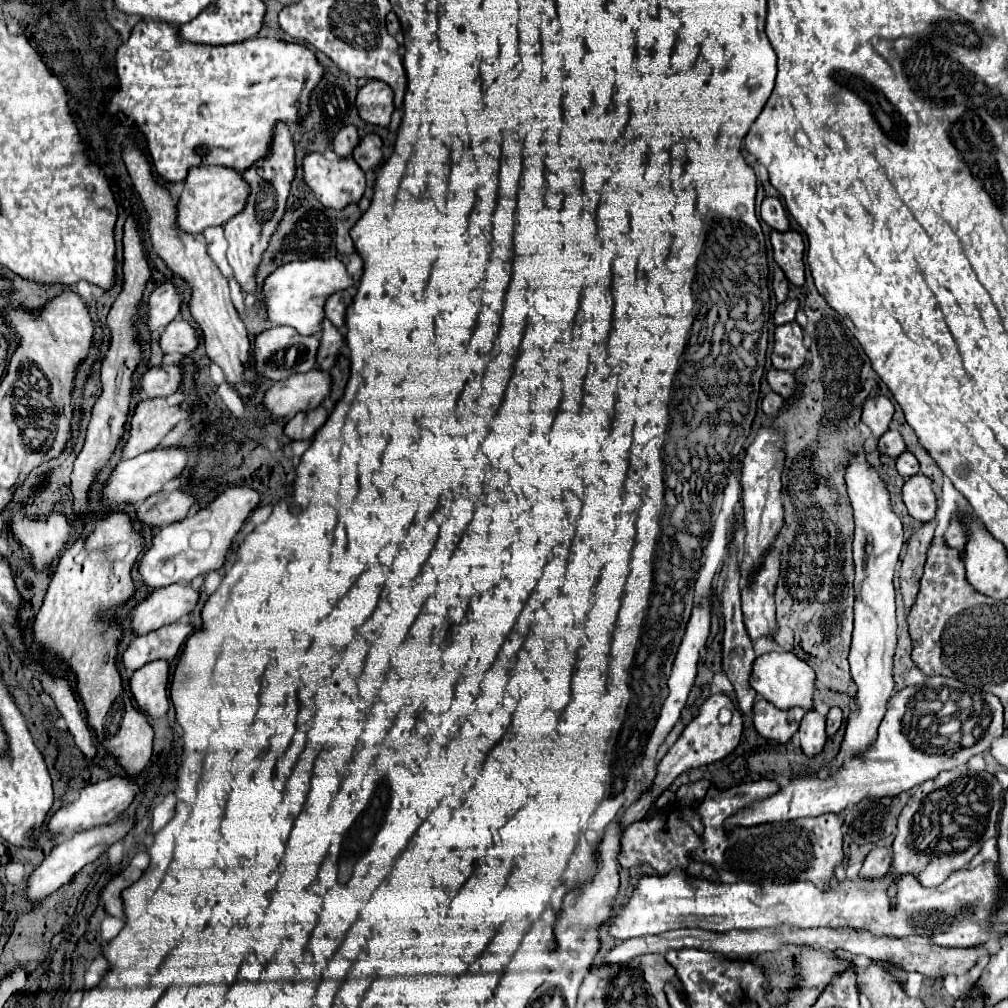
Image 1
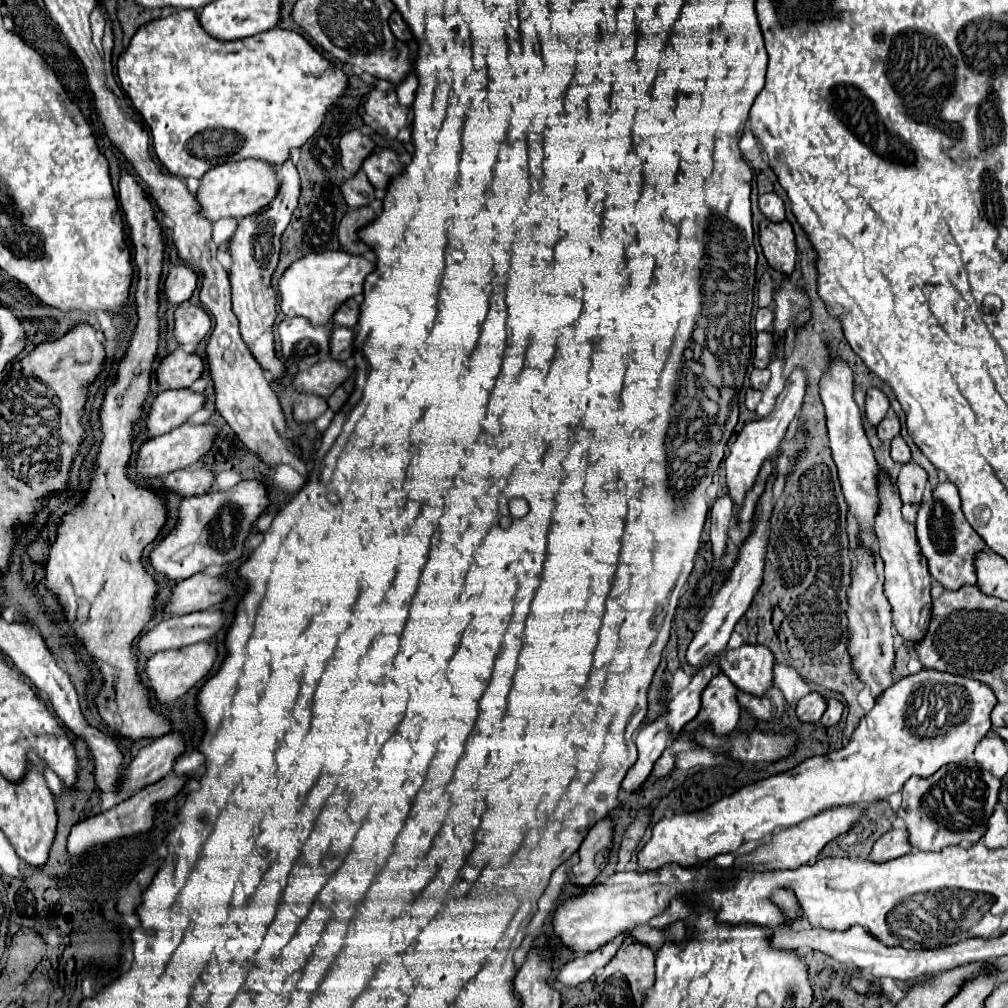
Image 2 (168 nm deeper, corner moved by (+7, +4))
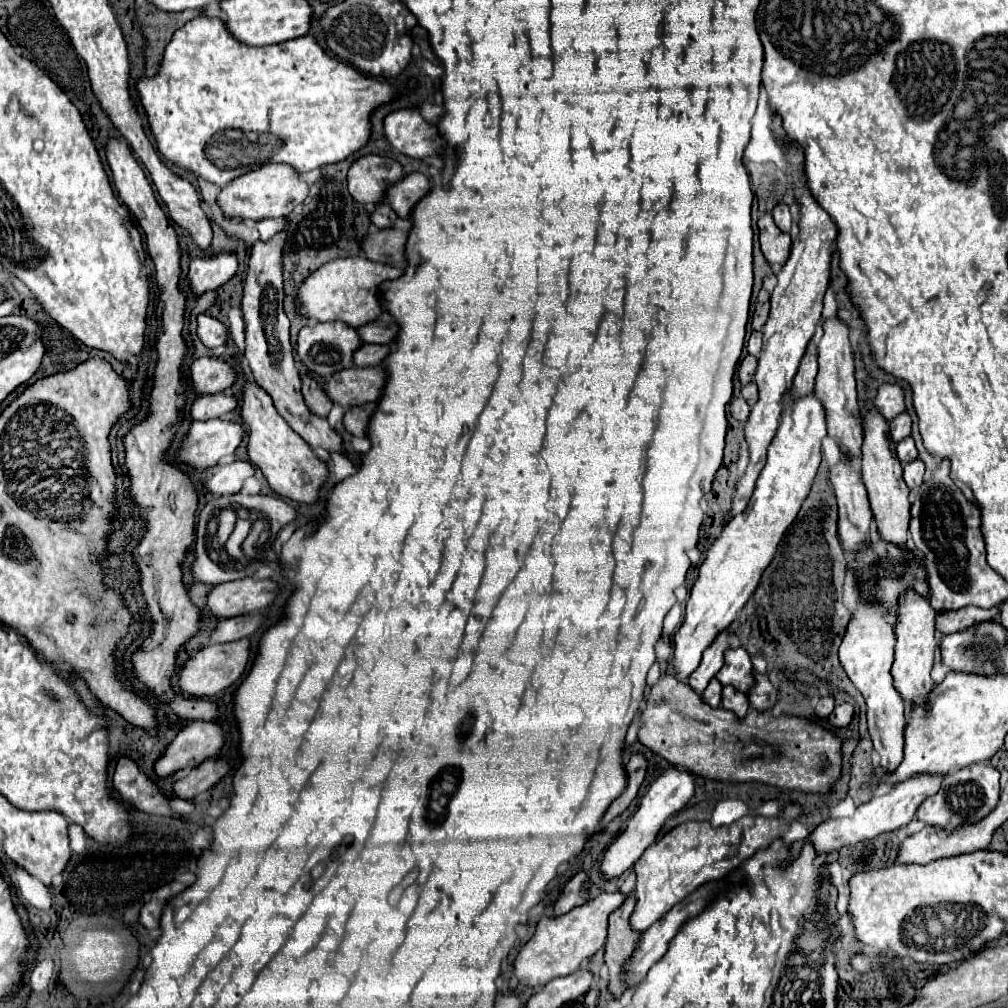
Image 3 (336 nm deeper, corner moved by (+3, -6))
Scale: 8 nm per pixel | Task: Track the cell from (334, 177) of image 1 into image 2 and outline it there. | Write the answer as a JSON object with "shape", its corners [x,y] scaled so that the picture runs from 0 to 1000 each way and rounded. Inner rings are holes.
{"shape":[[[354,170],[348,178],[342,178],[338,182],[338,193],[342,195],[342,201],[346,207],[364,203],[370,199],[370,186],[366,182],[366,178],[362,176],[362,172]]]}

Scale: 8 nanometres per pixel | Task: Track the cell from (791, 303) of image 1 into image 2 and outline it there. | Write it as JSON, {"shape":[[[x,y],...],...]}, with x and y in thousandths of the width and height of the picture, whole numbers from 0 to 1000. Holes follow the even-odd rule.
{"shape":[[[767,305],[753,307],[749,313],[749,326],[751,328],[763,328],[767,322]]]}

